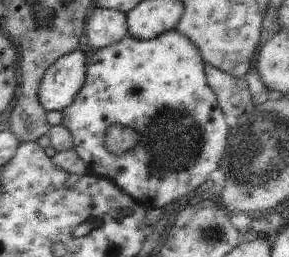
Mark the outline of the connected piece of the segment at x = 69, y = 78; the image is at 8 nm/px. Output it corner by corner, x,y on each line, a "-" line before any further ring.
77,48
57,59
43,75
39,84
38,99
49,110
62,111
68,107
81,90
85,80
86,57

